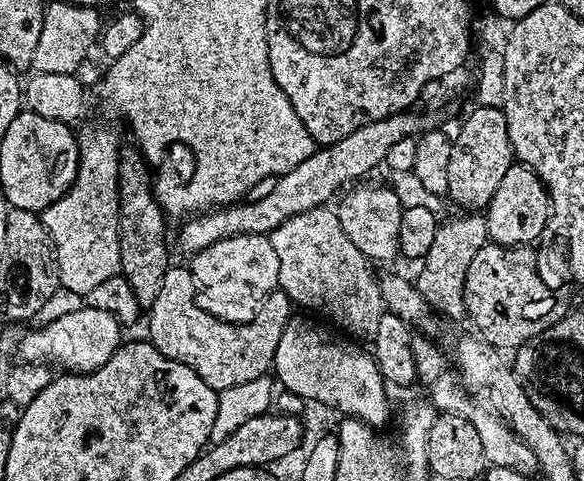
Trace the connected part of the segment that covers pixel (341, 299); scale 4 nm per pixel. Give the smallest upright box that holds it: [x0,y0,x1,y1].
[267,208,387,338]

